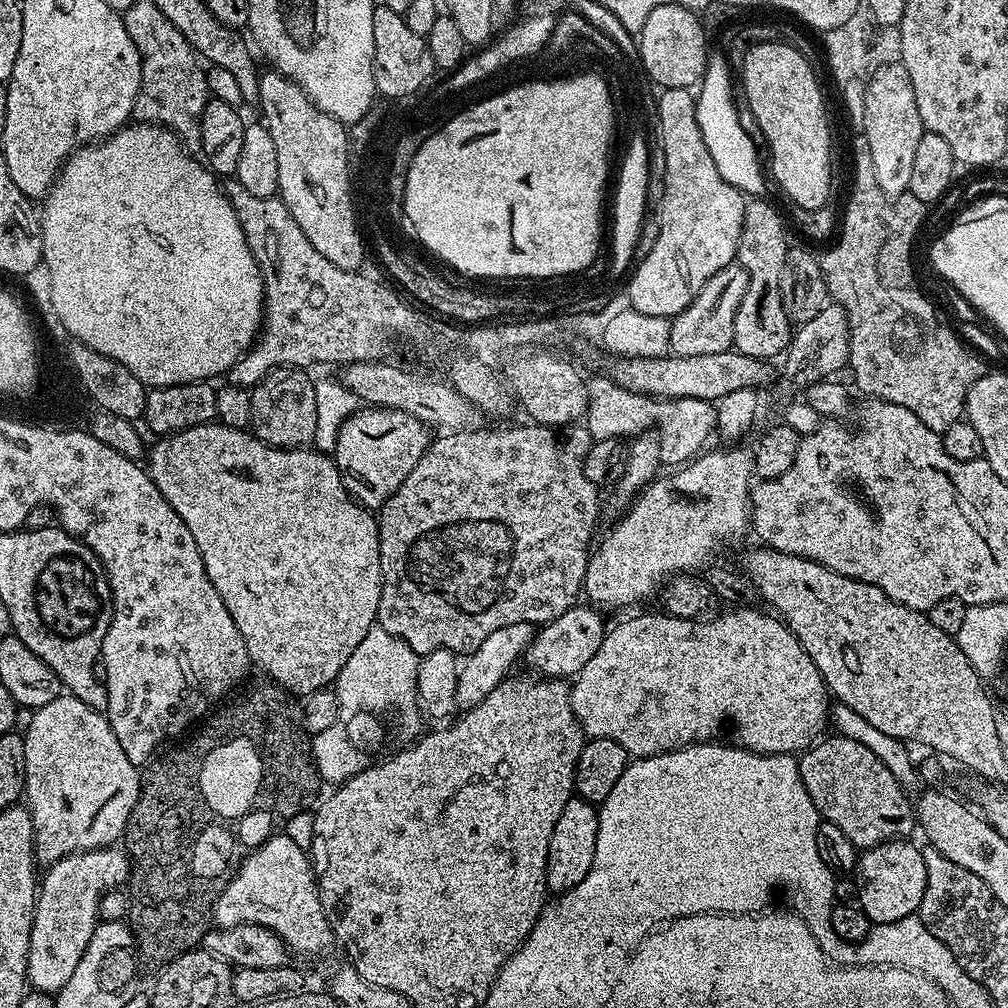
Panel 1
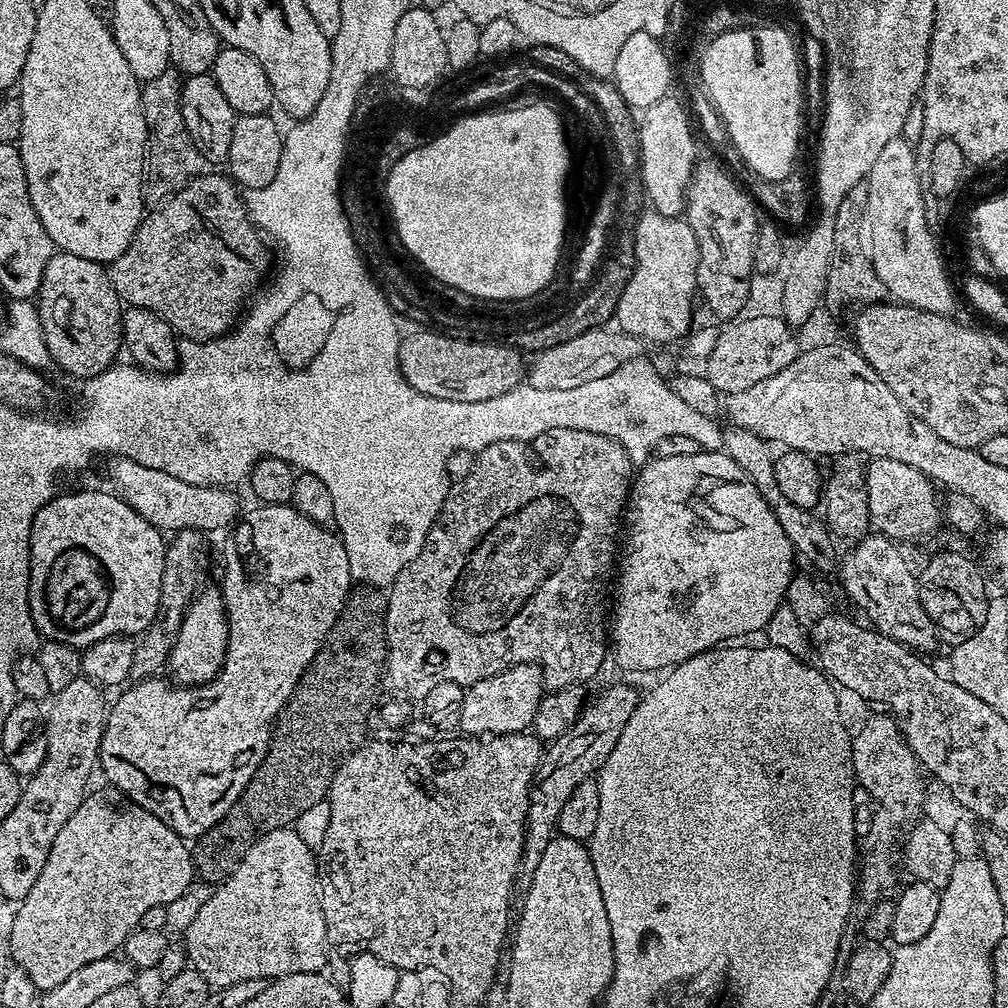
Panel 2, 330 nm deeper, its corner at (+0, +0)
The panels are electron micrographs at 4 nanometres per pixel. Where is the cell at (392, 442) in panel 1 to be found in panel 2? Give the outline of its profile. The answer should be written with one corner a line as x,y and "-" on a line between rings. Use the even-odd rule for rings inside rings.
291,503
263,504
255,506
235,525
231,533
232,544
236,547
236,557
228,564
224,572
224,584
222,583
222,595
224,597
224,609
228,614
228,649
224,665
214,679
199,686
181,686
171,679
153,678
151,680
137,680
131,686
125,687
119,693
116,701
111,701
106,712
104,721
104,733
100,743
100,755
98,757
99,771
104,771
104,776
111,787
119,792
125,792
128,797
138,806
150,810
170,830
174,830
183,838
199,838
206,832
206,826
211,828
232,809
230,802
236,802
247,784
254,778
263,760
266,758
268,749
272,747
272,733
277,718
282,709
288,704
288,700
294,694
294,690
300,684
302,674
314,662
314,658
320,653
320,647
324,640
332,633
332,628
340,621
340,613
343,612
348,597
354,588
354,581
350,574
350,562
346,558
346,546
343,540
332,528
323,528
316,525
309,517
304,517
298,509
293,508

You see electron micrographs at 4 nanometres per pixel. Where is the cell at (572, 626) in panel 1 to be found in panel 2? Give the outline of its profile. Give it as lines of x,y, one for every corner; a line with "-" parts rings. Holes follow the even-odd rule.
515,664
490,678
482,678
464,688
459,731
469,738
484,738
489,734
501,736
531,729
532,719
545,694
544,673
539,664

